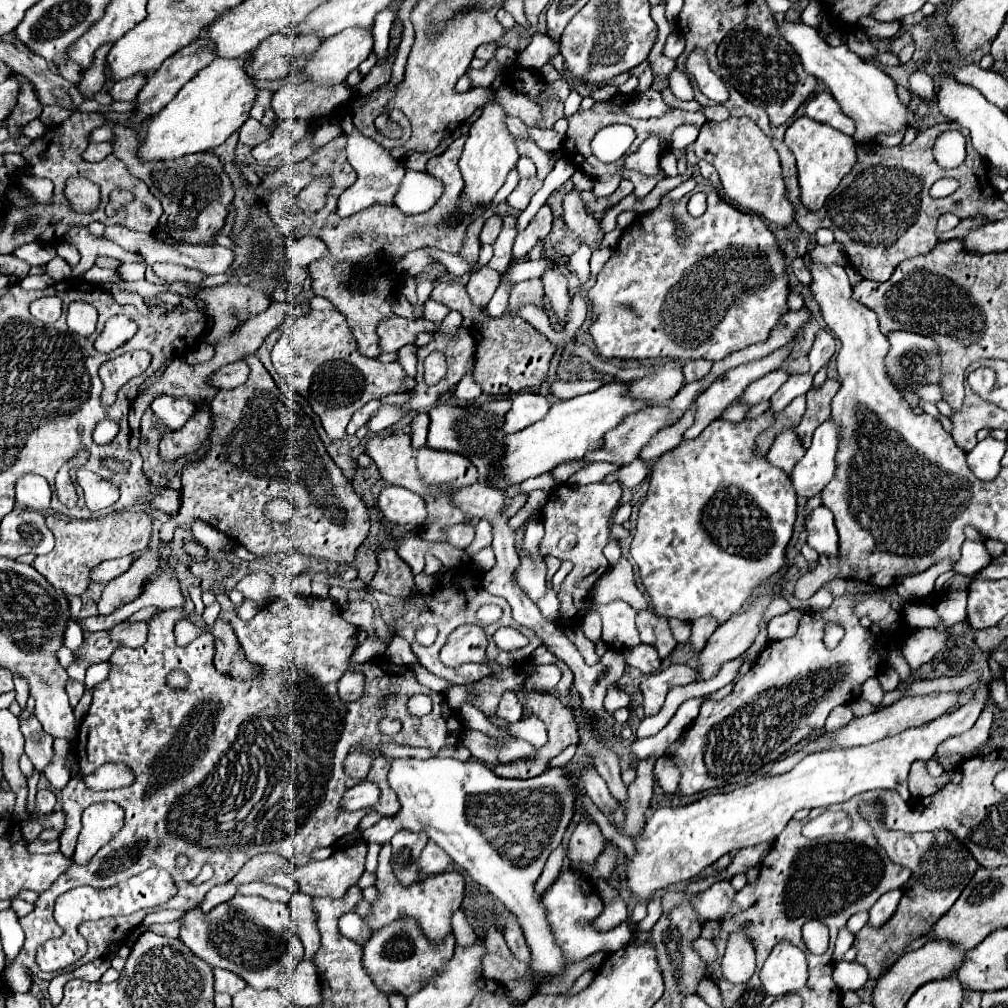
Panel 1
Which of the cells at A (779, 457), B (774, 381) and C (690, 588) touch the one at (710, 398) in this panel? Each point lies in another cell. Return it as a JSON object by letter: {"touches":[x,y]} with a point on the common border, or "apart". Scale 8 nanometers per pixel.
{"A":"apart","B":{"touches":[757,380]},"C":{"touches":[702,430]}}

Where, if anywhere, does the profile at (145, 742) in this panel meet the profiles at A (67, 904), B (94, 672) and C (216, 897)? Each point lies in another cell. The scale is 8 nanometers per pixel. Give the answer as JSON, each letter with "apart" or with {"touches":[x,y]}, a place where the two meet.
{"A":{"touches":[112,886]},"B":{"touches":[107,675]},"C":{"touches":[211,888]}}

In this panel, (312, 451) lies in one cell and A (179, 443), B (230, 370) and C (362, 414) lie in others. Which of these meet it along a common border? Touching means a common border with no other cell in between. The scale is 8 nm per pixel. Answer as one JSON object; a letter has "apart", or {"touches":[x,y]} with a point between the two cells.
{"A":{"touches":[210,422]},"B":{"touches":[239,384]},"C":"apart"}

